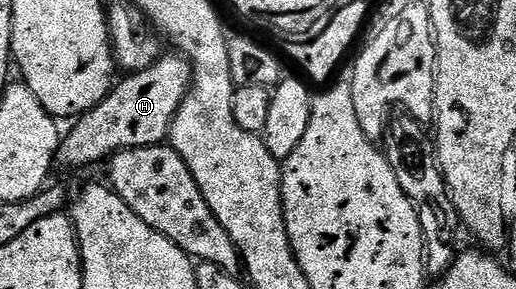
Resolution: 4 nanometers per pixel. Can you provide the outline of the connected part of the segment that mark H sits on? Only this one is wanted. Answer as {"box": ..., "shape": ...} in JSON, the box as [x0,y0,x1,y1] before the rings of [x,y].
{"box":[57,53,193,168],"shape":[[[178,53],[170,54],[164,54],[149,69],[132,71],[126,77],[120,78],[112,86],[111,92],[92,111],[78,116],[70,124],[70,126],[72,125],[71,132],[68,135],[66,132],[59,144],[57,163],[60,168],[62,166],[87,167],[90,163],[101,162],[102,159],[103,162],[110,160],[111,156],[119,151],[128,151],[138,147],[157,147],[170,136],[171,122],[174,121],[175,114],[179,112],[179,106],[182,105],[183,98],[187,95],[187,90],[191,88],[193,82],[193,72],[189,60],[184,59]]]}

